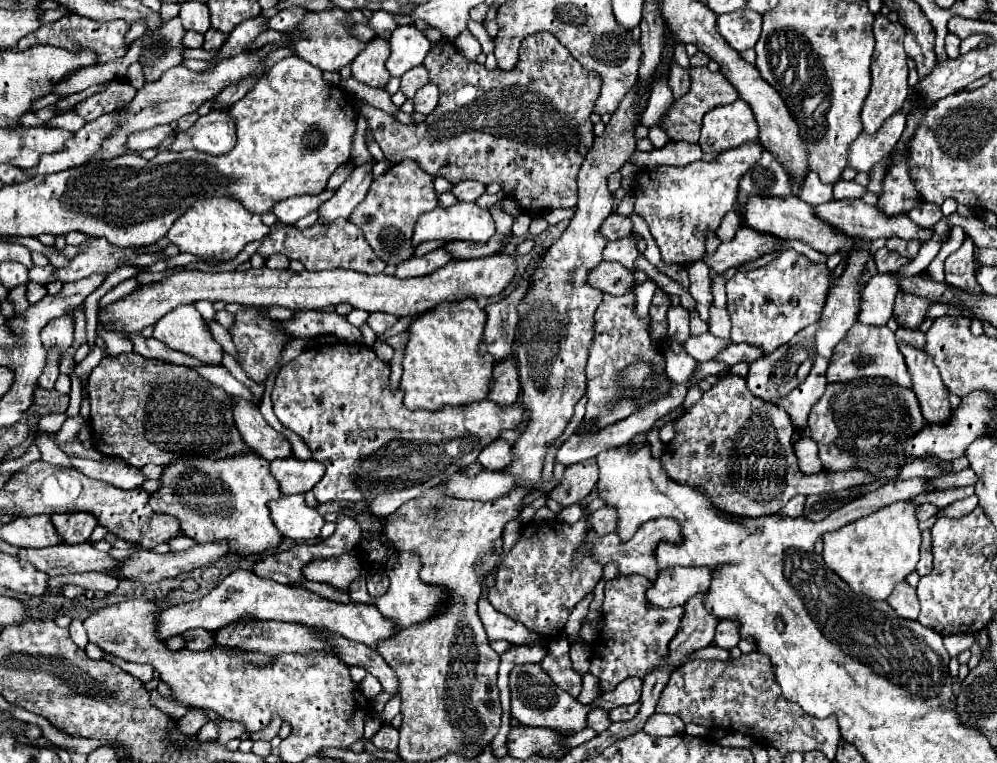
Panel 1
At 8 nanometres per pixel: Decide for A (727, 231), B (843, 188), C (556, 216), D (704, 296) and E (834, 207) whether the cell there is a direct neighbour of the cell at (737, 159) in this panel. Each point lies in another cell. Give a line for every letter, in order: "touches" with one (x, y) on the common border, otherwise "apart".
A: touches (723, 217)
B: apart
C: apart
D: touches (694, 262)
E: apart

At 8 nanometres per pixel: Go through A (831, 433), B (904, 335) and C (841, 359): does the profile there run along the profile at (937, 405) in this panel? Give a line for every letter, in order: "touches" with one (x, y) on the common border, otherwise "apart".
A: touches (919, 405)
B: touches (910, 345)
C: touches (905, 364)

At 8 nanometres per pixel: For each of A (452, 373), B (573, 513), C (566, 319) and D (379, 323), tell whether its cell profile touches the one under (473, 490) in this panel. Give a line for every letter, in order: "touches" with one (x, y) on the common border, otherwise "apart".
A: apart
B: apart
C: touches (511, 476)
D: apart

